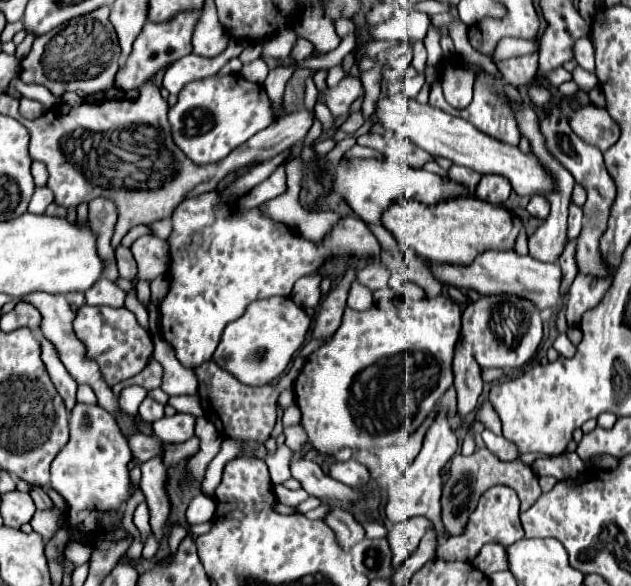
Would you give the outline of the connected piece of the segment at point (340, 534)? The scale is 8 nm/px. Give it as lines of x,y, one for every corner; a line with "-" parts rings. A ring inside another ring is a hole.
330,507
328,515
324,517
324,523
336,533
338,543
344,549
350,549
364,539
364,527
352,517
352,513
342,507

